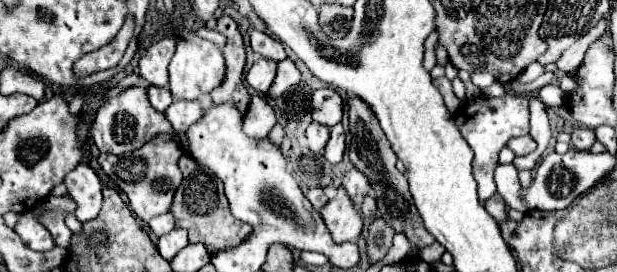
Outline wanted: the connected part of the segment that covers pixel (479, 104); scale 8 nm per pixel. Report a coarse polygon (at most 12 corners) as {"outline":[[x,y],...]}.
{"outline":[[476,97],[454,115],[480,201],[500,149],[528,135],[528,97]]}

